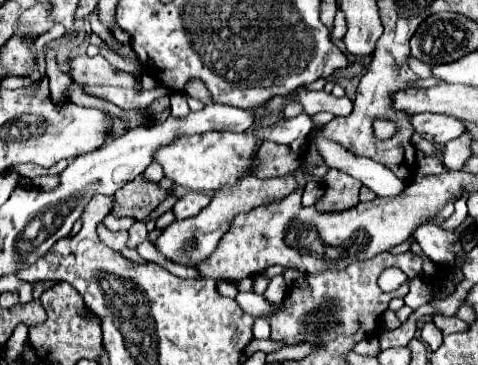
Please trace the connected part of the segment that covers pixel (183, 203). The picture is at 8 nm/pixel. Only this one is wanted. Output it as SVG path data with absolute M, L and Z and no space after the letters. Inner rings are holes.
M187 193L187 195L183 195L173 207L175 219L187 219L191 215L197 215L207 205L207 201L209 201L207 193Z

